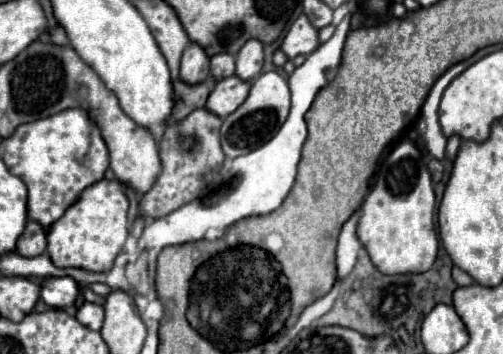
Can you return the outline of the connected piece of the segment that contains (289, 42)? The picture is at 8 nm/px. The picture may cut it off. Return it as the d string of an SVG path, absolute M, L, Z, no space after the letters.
M300 16L292 28L288 30L286 38L280 44L280 50L294 60L298 54L310 54L318 48L318 30L312 28L306 16Z

